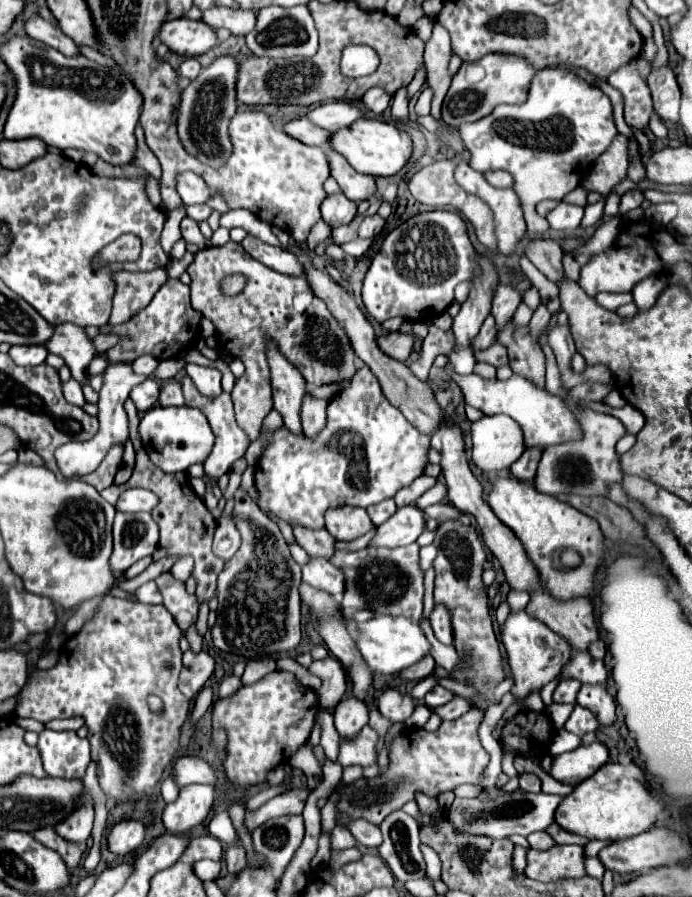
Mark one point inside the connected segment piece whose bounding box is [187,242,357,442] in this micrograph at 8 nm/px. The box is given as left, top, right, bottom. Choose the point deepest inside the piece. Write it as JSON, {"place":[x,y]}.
{"place":[308,335]}

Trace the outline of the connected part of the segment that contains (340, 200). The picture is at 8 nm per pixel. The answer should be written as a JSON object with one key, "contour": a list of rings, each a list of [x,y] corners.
{"contour":[[[343,192],[341,194],[331,194],[323,200],[321,204],[321,214],[323,214],[323,220],[331,226],[331,228],[337,228],[337,226],[343,226],[343,224],[349,224],[355,214],[357,214],[357,204],[353,200],[349,200]]]}

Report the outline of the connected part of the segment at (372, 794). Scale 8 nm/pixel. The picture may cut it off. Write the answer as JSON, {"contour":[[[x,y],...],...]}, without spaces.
{"contour":[[[473,708],[457,720],[443,722],[437,732],[425,732],[423,728],[405,728],[401,736],[397,736],[391,744],[389,770],[383,776],[371,780],[359,778],[353,786],[343,788],[337,810],[349,812],[353,818],[365,818],[373,824],[381,824],[381,820],[393,812],[393,808],[401,808],[405,802],[413,800],[415,792],[419,790],[429,796],[437,796],[441,792],[453,790],[463,782],[479,784],[479,778],[489,762],[489,754],[481,746],[477,734],[481,720],[483,712]]]}

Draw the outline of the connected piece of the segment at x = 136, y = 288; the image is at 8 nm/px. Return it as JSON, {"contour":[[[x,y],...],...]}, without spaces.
{"contour":[[[153,270],[153,272],[113,272],[115,282],[115,296],[113,296],[113,314],[109,324],[125,324],[135,314],[139,314],[155,296],[155,292],[165,284],[167,276],[165,270]]]}

